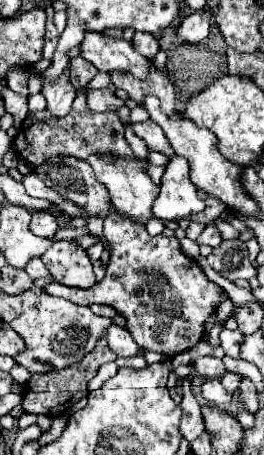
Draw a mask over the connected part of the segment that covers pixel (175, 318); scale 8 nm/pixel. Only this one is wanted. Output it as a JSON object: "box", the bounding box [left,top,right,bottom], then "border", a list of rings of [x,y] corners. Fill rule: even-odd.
{"box":[45,213,227,357],"border":[[[117,213],[105,217],[103,235],[97,237],[97,241],[107,243],[111,251],[105,279],[91,289],[63,287],[53,281],[45,285],[45,293],[63,297],[75,305],[111,305],[117,313],[127,317],[129,331],[141,349],[173,357],[195,347],[205,333],[205,321],[227,293],[205,277],[197,261],[183,255],[179,241],[163,233],[151,237],[145,225],[125,221],[125,217]]]}

